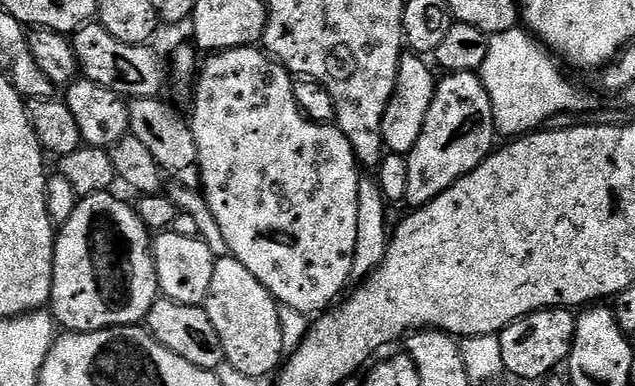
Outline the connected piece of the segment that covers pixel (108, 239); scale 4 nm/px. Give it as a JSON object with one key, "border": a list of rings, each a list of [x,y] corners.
{"border":[[[111,191],[84,195],[79,200],[73,217],[58,228],[55,240],[53,289],[50,314],[64,332],[100,331],[110,327],[133,327],[142,324],[149,309],[160,298],[157,269],[151,256],[152,232],[141,221],[138,210]]]}

